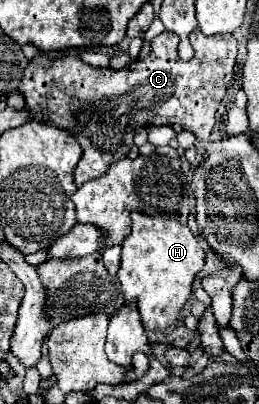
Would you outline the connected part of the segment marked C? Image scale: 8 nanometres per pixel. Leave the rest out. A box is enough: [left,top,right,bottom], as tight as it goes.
[17,30,237,186]

